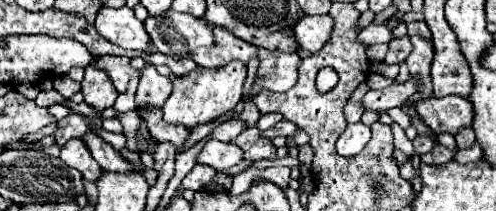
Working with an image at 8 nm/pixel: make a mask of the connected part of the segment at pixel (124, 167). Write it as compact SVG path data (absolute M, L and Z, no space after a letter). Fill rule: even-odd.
M88 133L82 137L92 153L92 157L98 161L98 165L104 171L116 171L116 173L130 173L132 165L104 139L100 139L96 133Z

